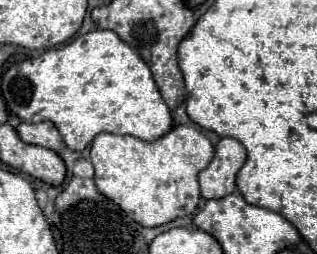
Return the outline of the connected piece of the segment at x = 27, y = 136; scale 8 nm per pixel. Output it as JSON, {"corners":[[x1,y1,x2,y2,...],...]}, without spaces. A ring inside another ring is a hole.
{"corners":[[20,122,20,126,16,128,16,132,20,134,20,138,26,144,44,146,44,148,50,148,54,152,58,152,60,146,62,146,62,136,58,134,58,130,54,128,52,122,38,122,38,124]]}

